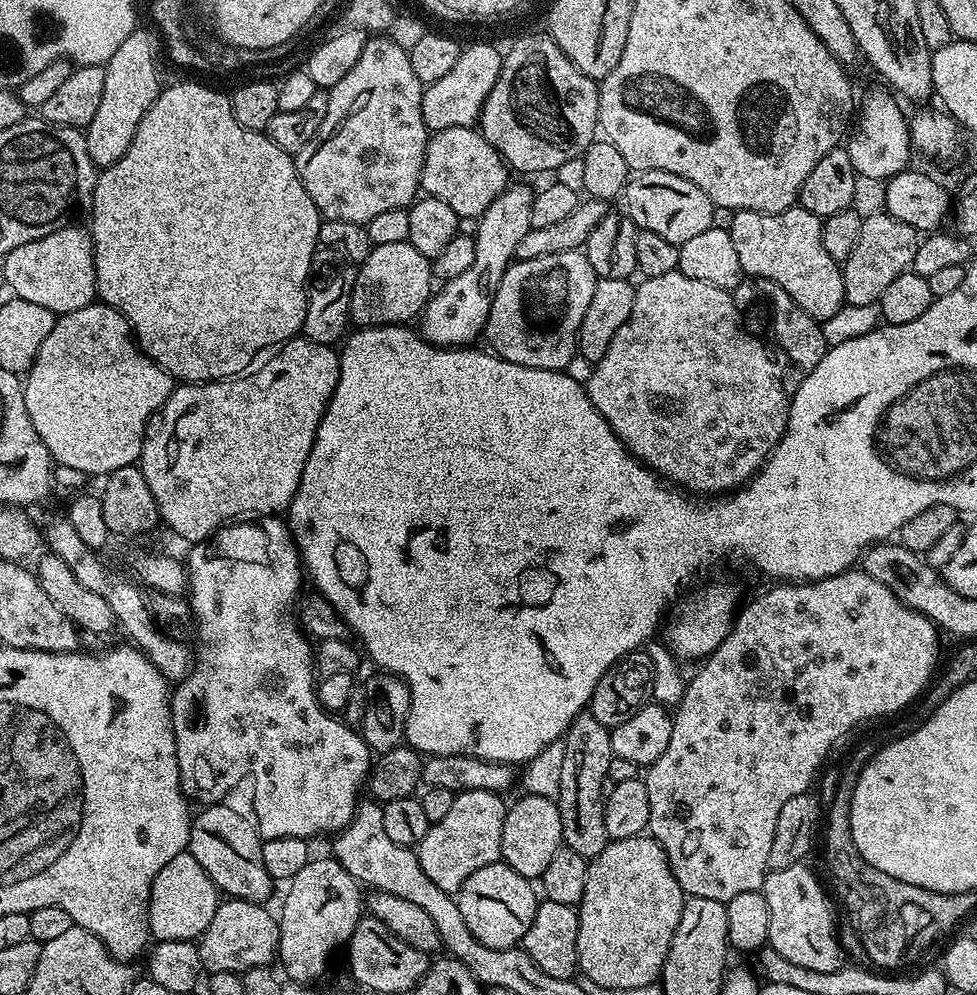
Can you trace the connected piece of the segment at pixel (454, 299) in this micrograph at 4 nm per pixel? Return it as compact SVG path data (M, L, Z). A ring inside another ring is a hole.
M512 182L509 183L505 192L498 194L498 198L490 202L490 206L486 206L476 225L474 263L463 274L458 274L458 278L443 281L429 296L427 304L424 305L424 311L418 317L419 335L423 336L428 343L435 344L437 348L463 348L475 345L476 339L478 341L481 339L484 323L492 305L493 289L498 282L502 282L502 274L506 274L509 264L513 263L518 242L522 242L522 237L533 228L530 222L533 195L533 189L530 190L524 184Z

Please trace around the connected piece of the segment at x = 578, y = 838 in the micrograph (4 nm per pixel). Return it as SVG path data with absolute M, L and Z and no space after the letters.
M585 710L580 715L575 716L572 725L564 731L562 737L565 749L563 751L562 780L559 783L558 794L555 798L556 804L560 808L562 818L562 838L563 847L574 850L574 854L582 854L584 859L591 861L610 842L606 834L606 818L604 817L604 798L606 795L606 781L608 771L612 761L612 734L598 718L594 718L591 711Z

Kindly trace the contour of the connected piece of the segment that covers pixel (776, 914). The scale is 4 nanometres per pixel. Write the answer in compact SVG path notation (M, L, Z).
M801 862L794 866L786 866L786 870L771 870L764 880L762 891L766 898L766 910L770 910L768 944L797 966L806 966L809 970L819 972L838 970L845 960L844 952L836 941L836 924L832 921L832 908L828 905L828 896L824 893L819 878L807 868L808 866L807 863Z

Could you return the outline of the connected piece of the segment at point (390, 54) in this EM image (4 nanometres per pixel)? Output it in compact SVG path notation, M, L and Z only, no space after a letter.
M376 34L368 39L358 62L350 66L350 74L328 92L326 118L322 118L318 134L294 156L298 178L323 219L367 226L370 218L386 210L408 208L417 199L430 135L422 118L424 89L418 74L414 74L414 66L410 66L408 50L398 46L388 34Z

